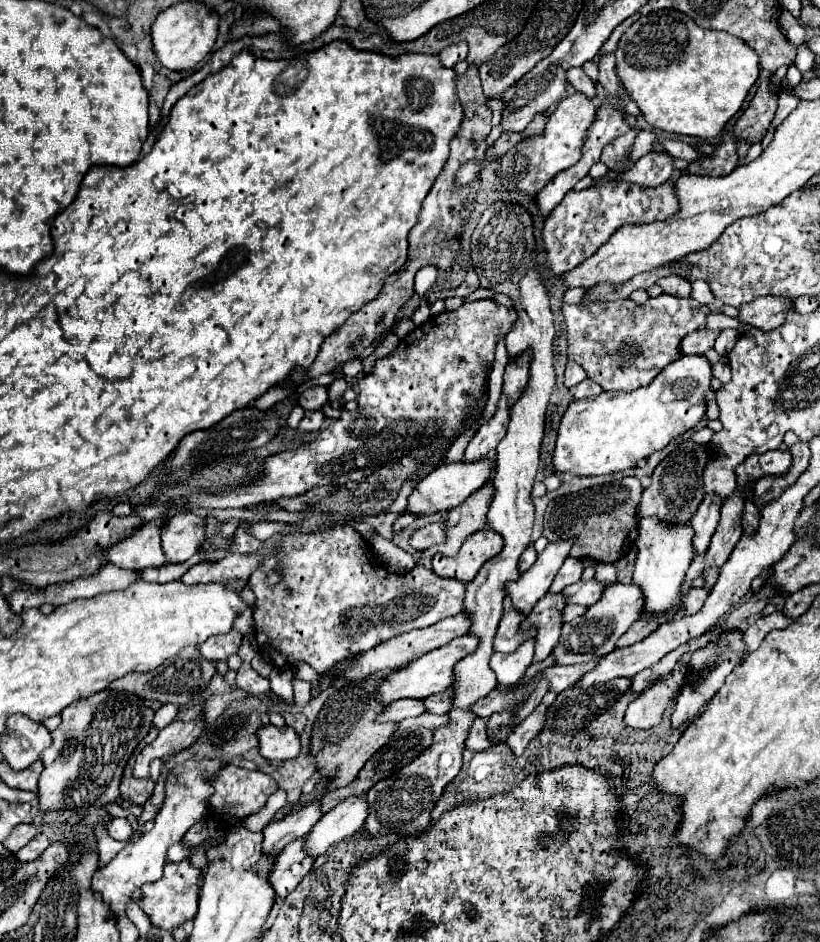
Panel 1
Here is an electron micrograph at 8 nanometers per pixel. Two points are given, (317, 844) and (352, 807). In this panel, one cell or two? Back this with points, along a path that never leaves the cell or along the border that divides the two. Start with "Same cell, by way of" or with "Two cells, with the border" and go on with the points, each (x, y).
Same cell, by way of (336, 833)

